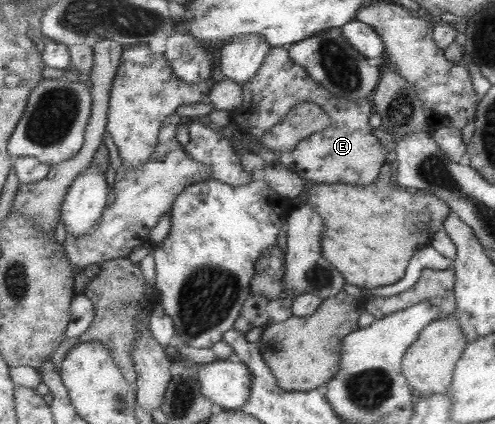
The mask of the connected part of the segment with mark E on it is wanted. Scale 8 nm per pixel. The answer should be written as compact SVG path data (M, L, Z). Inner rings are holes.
M286 47L271 48L266 53L257 75L240 87L242 103L240 113L248 123L252 137L259 139L274 124L284 119L287 113L298 107L313 105L328 117L328 124L312 134L307 141L298 141L290 152L271 153L270 162L287 168L308 183L314 184L373 184L383 165L383 149L367 125L367 117L372 113L367 99L341 101L333 97L302 68L295 65Z

